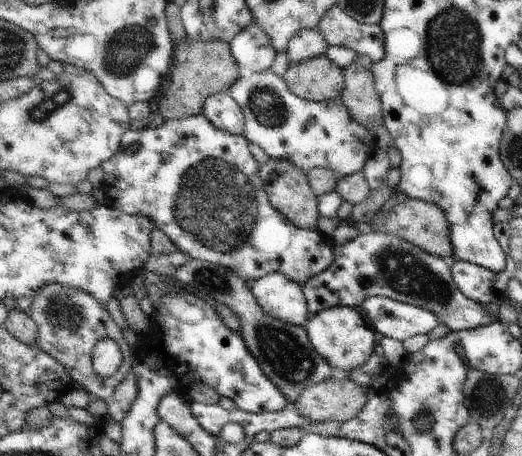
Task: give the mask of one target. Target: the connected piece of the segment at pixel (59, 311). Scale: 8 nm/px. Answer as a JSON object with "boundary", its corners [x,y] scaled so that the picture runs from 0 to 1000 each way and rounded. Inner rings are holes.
{"boundary":[[[90,623],[86,632],[75,632],[75,645],[63,649],[54,691],[71,708],[75,737],[71,737],[71,763],[90,772],[128,807],[142,842],[159,842],[176,873],[207,873],[220,860],[230,838],[253,814],[257,800],[257,772],[249,768],[243,748],[236,739],[234,724],[220,711],[213,691],[193,671],[192,662],[170,640],[159,640],[155,632],[125,627],[125,623]],[[193,741],[216,741],[230,759],[234,796],[220,825],[193,833],[176,809],[178,763]]]}

